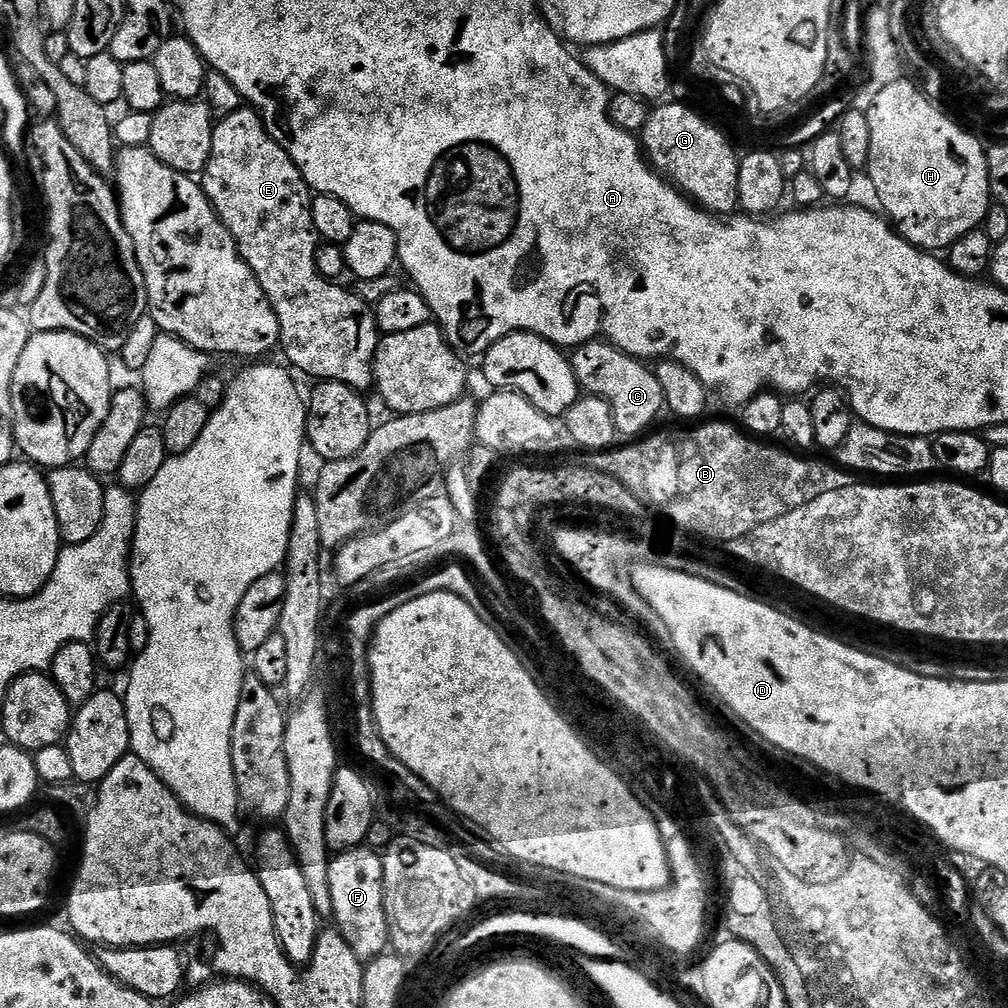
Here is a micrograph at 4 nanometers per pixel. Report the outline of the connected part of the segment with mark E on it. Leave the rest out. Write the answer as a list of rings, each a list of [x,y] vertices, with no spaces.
[[[241,106],[228,117],[215,121],[210,162],[202,173],[202,187],[212,203],[212,209],[220,215],[220,221],[236,239],[240,257],[248,263],[254,278],[272,304],[280,327],[279,347],[284,348],[284,356],[289,360],[287,363],[297,373],[300,371],[313,376],[313,381],[333,380],[361,394],[367,393],[367,388],[371,389],[374,384],[372,363],[382,335],[376,326],[373,305],[367,304],[351,287],[343,288],[343,283],[327,280],[318,274],[318,237],[312,221],[313,193],[290,154],[286,154],[286,150],[282,150],[282,146],[270,138],[264,120],[255,108]]]

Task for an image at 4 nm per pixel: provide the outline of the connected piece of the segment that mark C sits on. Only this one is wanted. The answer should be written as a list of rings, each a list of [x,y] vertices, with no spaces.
[[[601,338],[580,345],[571,353],[570,359],[581,389],[589,396],[602,398],[602,402],[610,406],[614,426],[621,437],[643,437],[651,429],[648,427],[659,418],[660,412],[665,411],[662,382],[658,382],[655,371],[645,361],[627,356],[607,340]]]

